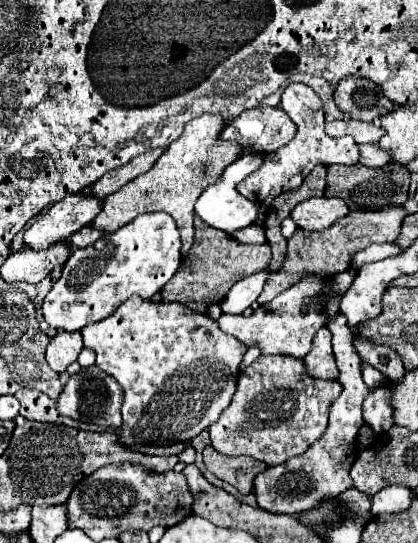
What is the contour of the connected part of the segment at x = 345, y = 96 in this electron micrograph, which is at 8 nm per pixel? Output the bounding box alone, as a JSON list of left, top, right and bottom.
[334,77,394,121]

